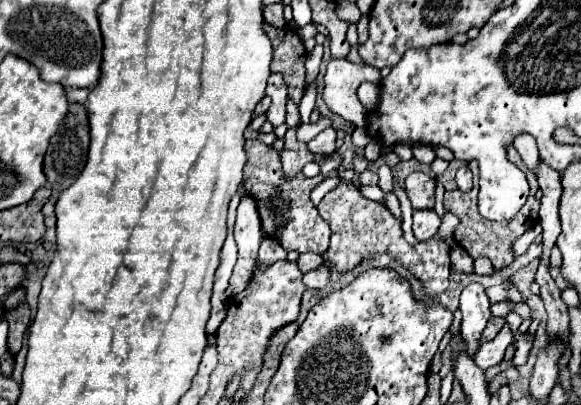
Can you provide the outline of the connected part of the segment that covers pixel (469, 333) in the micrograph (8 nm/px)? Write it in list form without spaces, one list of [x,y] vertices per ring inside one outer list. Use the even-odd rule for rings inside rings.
[[[477,282],[469,284],[461,292],[461,314],[463,314],[463,324],[461,324],[461,338],[469,344],[469,354],[475,354],[479,346],[479,336],[491,318],[489,310],[489,298],[485,294],[485,288]]]

